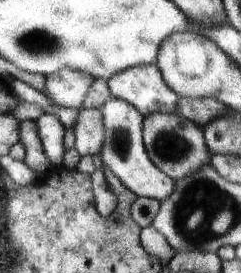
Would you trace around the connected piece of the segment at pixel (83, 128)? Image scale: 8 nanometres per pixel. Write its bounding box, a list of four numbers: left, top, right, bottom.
[74,107,107,157]

